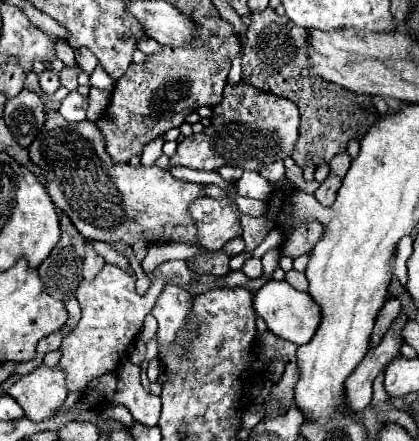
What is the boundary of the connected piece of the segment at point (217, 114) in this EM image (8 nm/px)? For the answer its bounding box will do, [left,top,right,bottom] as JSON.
[170,81,298,171]

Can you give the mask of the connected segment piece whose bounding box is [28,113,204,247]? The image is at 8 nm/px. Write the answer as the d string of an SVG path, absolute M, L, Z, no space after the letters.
M60 113L48 115L44 123L44 133L38 135L36 143L28 147L30 159L42 167L42 173L48 181L46 189L48 195L52 197L52 203L64 211L74 227L92 241L124 241L132 245L134 241L144 241L144 243L188 243L198 247L198 235L194 221L188 213L188 207L192 201L202 197L202 185L200 183L186 183L180 179L174 179L170 171L164 171L160 167L130 167L130 165L116 165L108 157L104 149L104 137L100 131L96 131L96 125L90 121L84 123L68 123Z

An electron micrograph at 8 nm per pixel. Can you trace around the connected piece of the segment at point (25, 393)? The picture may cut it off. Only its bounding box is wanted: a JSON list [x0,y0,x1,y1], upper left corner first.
[8,365,68,421]

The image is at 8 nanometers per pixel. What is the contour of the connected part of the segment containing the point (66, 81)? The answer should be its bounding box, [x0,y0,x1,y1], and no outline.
[59,66,78,91]

